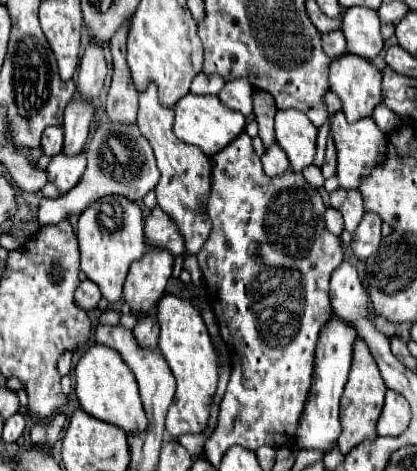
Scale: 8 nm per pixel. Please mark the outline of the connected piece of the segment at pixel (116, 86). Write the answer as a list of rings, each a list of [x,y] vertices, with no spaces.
[[[130,18],[122,22],[122,26],[114,32],[110,40],[110,52],[114,62],[114,76],[106,98],[106,112],[110,120],[118,120],[124,124],[136,122],[138,108],[138,92],[130,80],[128,64],[126,64],[126,38],[130,30]]]

